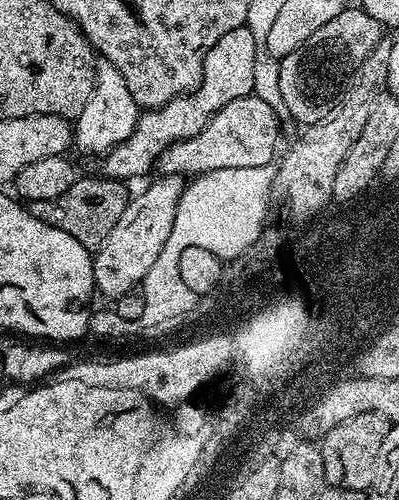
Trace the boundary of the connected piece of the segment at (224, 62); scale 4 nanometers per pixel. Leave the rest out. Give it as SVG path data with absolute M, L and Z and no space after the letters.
M243 26L228 30L228 34L224 34L224 38L220 38L220 42L216 42L204 58L206 73L202 75L202 83L194 91L172 98L172 102L164 106L143 111L133 134L105 154L105 175L123 182L130 182L133 176L144 175L149 168L157 165L168 146L200 134L200 130L204 130L204 126L208 126L211 118L228 106L228 102L251 95L254 90L254 59L259 50L260 42L250 28Z

